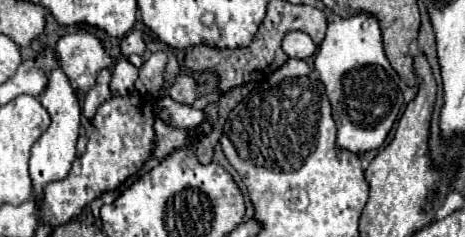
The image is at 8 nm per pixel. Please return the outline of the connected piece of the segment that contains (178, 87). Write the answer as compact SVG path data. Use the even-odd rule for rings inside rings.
M179 74L168 93L175 101L191 105L195 101L195 81L193 81L190 74Z

